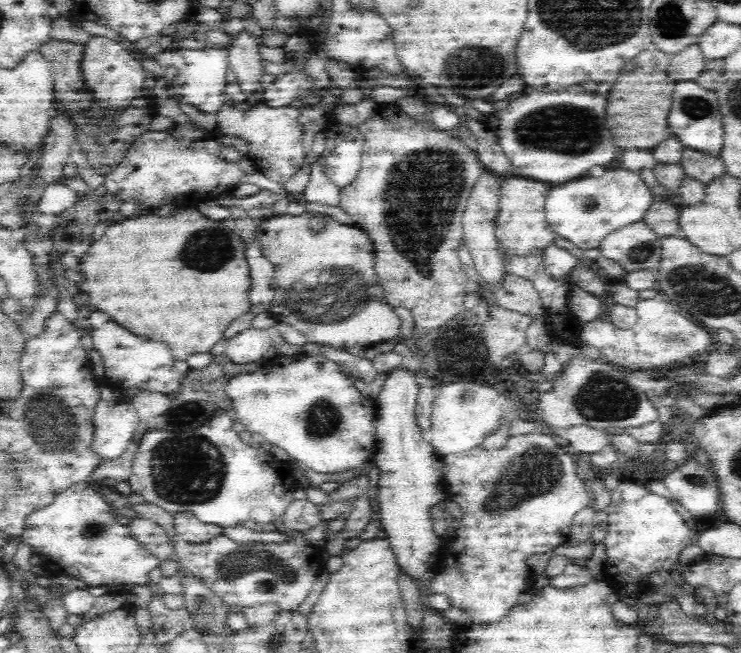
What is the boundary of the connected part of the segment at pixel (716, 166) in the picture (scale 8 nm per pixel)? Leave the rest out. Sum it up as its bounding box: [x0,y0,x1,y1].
[679,148,725,185]

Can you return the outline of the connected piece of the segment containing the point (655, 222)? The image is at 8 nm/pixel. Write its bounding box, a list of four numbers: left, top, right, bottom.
[642,199,680,239]

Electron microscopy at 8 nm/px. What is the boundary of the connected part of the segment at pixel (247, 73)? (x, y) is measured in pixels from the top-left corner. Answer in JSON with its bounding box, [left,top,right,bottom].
[228,31,265,100]

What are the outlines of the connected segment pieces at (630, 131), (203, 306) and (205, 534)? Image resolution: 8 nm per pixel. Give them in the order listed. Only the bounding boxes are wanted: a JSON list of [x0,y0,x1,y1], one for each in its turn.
[[606,48,676,150],[80,208,252,360],[173,510,223,544]]

